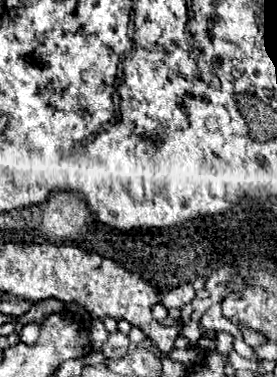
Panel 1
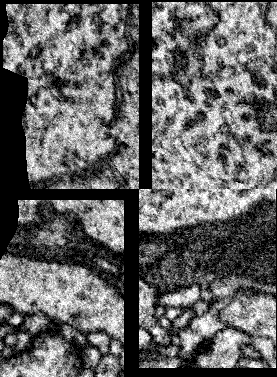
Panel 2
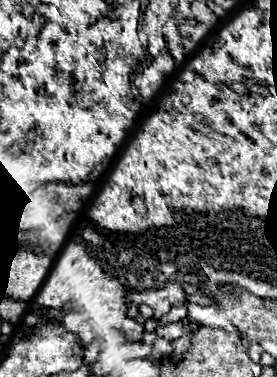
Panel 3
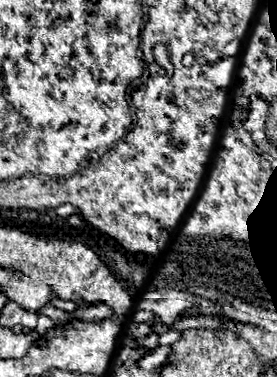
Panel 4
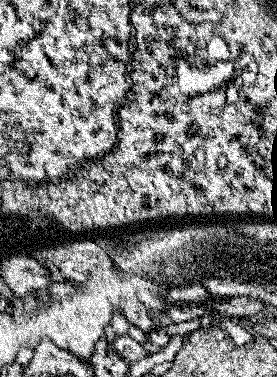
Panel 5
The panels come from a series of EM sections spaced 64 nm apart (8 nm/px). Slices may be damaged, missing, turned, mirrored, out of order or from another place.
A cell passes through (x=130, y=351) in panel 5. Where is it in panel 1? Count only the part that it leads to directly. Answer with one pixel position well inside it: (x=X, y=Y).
(x=118, y=345)

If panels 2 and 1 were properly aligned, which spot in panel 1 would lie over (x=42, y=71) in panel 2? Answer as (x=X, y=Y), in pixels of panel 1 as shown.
(x=45, y=75)

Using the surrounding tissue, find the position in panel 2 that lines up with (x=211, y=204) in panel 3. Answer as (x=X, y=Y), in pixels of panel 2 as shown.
(x=243, y=225)

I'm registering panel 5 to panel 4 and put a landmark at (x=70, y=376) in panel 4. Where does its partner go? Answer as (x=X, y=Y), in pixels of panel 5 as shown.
(x=63, y=352)

